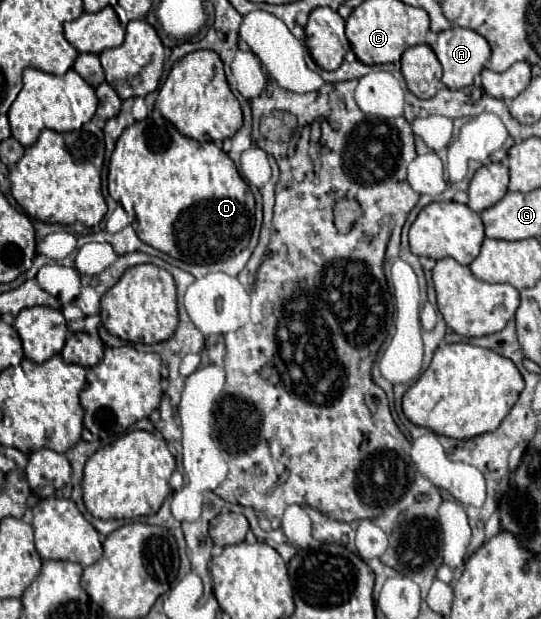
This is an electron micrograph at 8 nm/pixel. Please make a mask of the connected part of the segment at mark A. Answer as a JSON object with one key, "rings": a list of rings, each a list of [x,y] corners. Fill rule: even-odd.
{"rings":[[[457,25],[441,31],[431,49],[443,67],[441,81],[449,89],[471,85],[491,57],[491,47],[479,33]]]}

